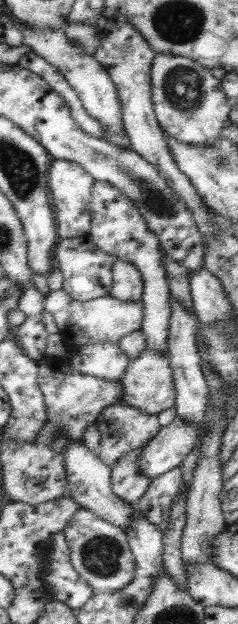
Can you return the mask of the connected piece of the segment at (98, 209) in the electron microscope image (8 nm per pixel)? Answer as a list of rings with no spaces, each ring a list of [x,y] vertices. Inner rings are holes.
[[[95,180],[91,189],[91,222],[88,237],[104,253],[125,259],[139,270],[144,282],[143,318],[141,332],[146,338],[146,346],[158,352],[168,350],[168,326],[171,316],[170,290],[166,270],[163,266],[163,253],[155,233],[147,226],[138,208],[116,186],[105,181]]]

